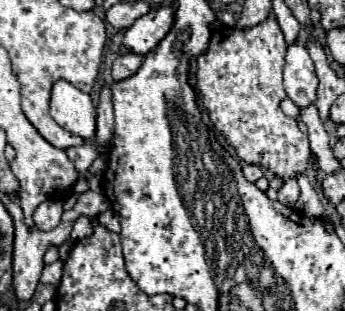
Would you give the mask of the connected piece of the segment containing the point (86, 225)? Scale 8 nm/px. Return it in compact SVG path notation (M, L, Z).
M80 215L74 223L74 229L72 229L72 241L78 241L78 239L84 239L88 237L88 233L92 233L92 225L90 225L90 217L86 215Z

